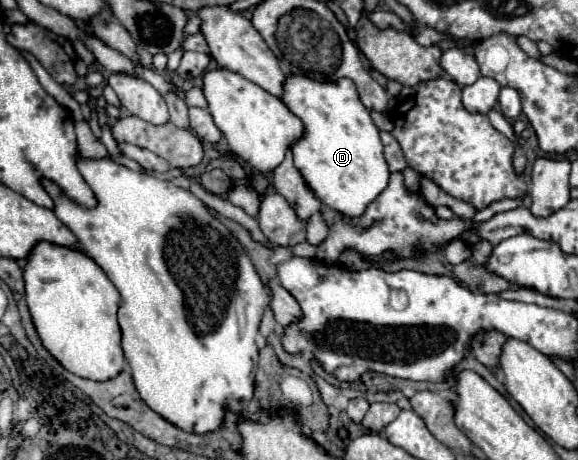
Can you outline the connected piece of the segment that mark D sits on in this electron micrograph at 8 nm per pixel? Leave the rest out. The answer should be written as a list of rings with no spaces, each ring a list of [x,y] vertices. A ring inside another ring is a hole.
[[[301,73],[289,75],[283,81],[283,95],[281,101],[303,121],[303,137],[291,143],[291,153],[295,167],[305,177],[307,185],[313,189],[317,199],[331,207],[333,211],[345,217],[361,217],[365,207],[387,187],[389,169],[383,157],[383,143],[379,139],[379,129],[375,127],[369,109],[361,103],[355,83],[351,79],[337,79],[329,83],[321,83],[309,79]]]

